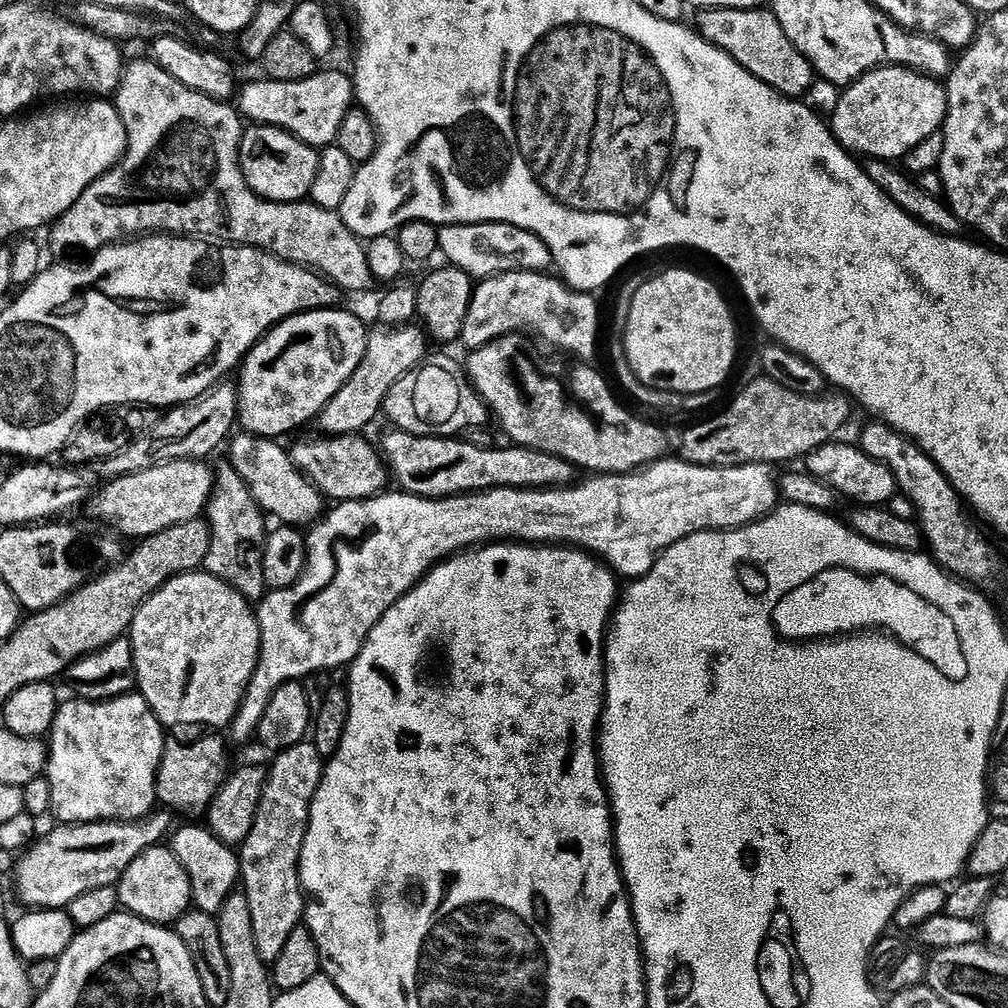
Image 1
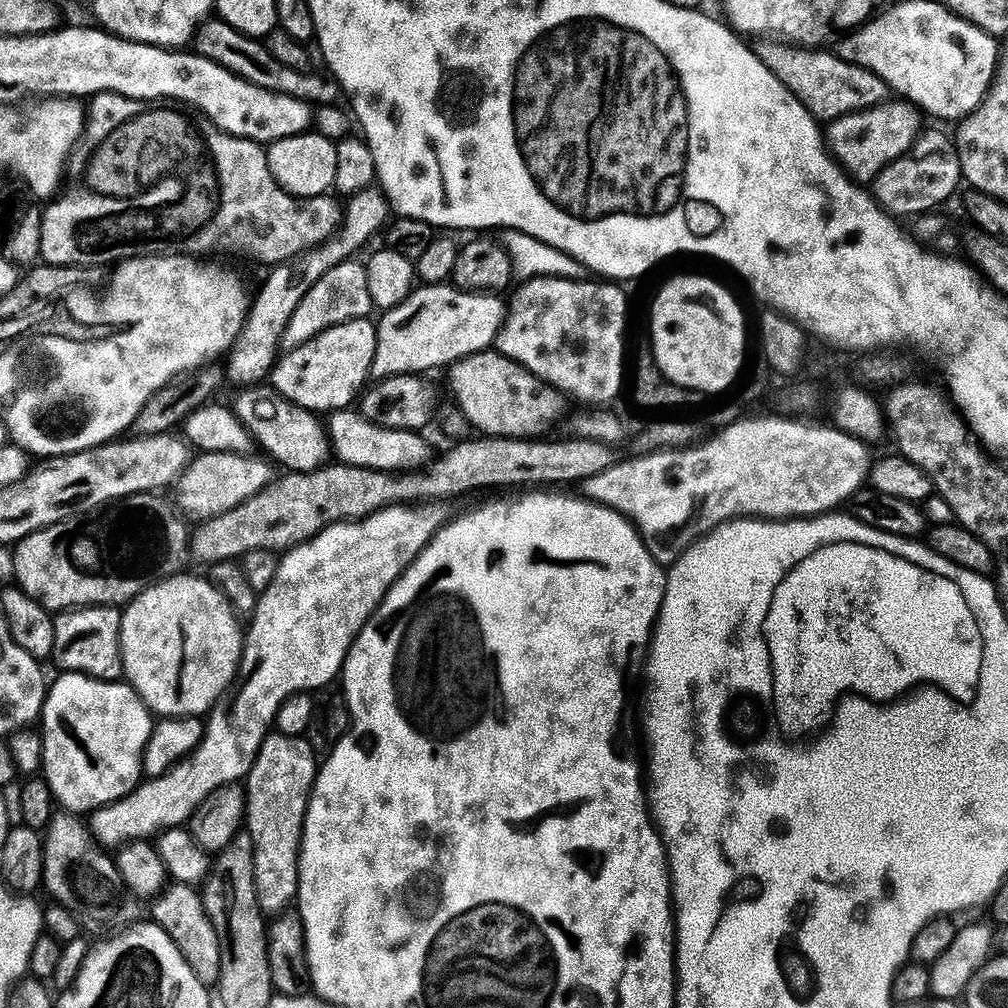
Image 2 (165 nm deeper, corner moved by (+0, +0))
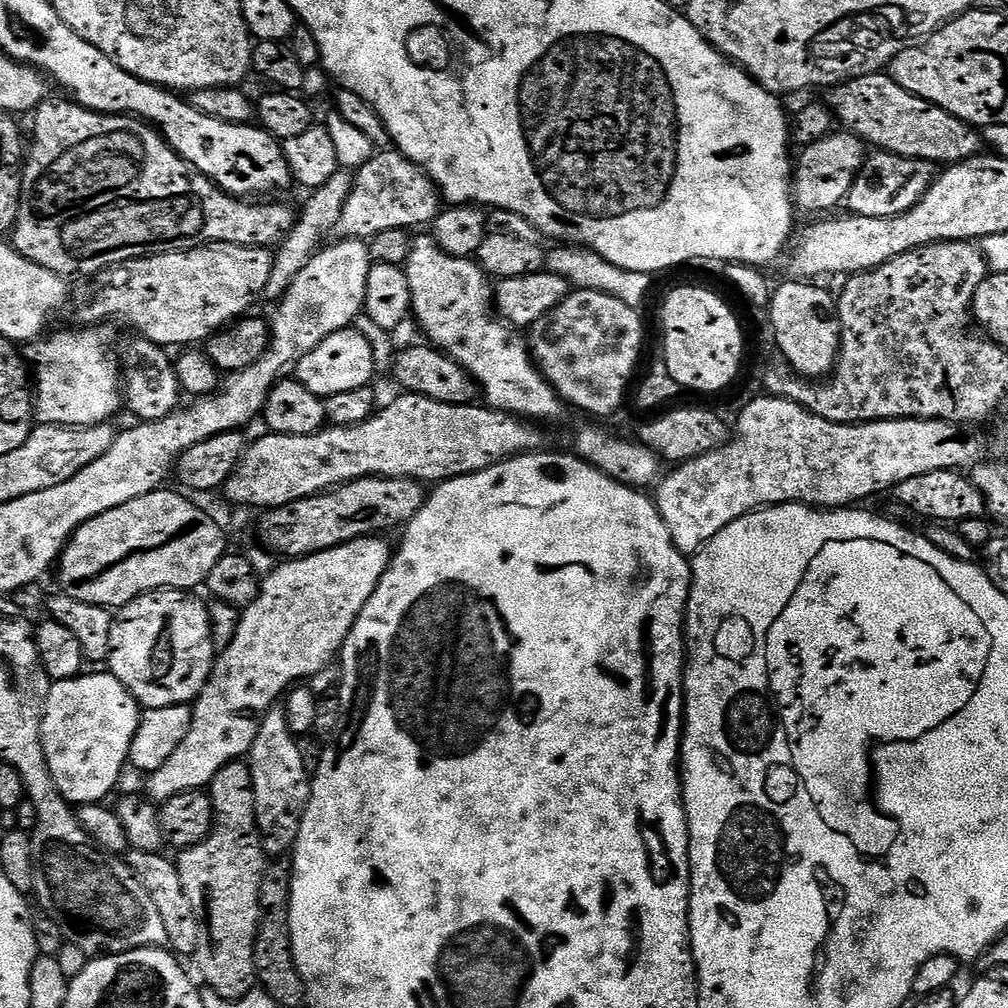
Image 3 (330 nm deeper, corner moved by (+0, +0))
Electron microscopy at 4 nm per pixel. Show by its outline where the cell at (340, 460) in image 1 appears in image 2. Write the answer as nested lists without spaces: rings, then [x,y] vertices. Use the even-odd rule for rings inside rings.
[[[266,386],[241,389],[236,395],[232,403],[234,415],[249,431],[253,441],[259,447],[261,445],[275,463],[280,462],[285,471],[310,473],[327,465],[331,457],[331,444],[325,425],[317,421],[315,413],[290,403]]]

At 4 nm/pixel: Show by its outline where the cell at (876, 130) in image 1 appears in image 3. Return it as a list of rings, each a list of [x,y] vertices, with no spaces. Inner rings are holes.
[[[836,130],[824,137],[822,140],[816,140],[812,144],[807,145],[803,149],[800,160],[798,156],[798,163],[794,168],[794,200],[797,205],[800,204],[808,212],[824,212],[820,214],[828,214],[835,204],[843,205],[848,198],[848,191],[854,181],[856,181],[856,174],[866,159],[865,141],[858,136],[853,136],[847,130]]]

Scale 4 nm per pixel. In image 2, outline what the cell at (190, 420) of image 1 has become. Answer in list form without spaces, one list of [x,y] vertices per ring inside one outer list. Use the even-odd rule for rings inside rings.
[[[356,212],[353,216],[345,215],[338,235],[331,242],[321,244],[318,248],[311,248],[301,256],[296,256],[288,261],[273,267],[268,276],[268,281],[260,288],[260,293],[255,293],[248,310],[248,320],[240,337],[230,349],[226,363],[226,380],[229,385],[237,384],[237,389],[255,388],[263,385],[271,377],[272,369],[278,359],[284,332],[290,326],[290,318],[294,318],[294,310],[298,310],[298,302],[306,298],[310,287],[311,274],[323,274],[334,270],[334,266],[353,259],[364,244],[364,216]],[[276,350],[278,351],[276,352]],[[232,356],[232,357],[231,357]]]

